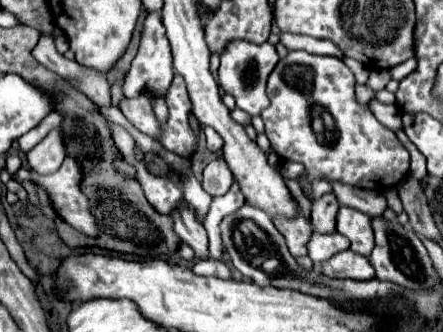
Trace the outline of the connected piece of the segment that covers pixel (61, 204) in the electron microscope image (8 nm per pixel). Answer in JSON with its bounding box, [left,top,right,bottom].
[18,157,100,237]

